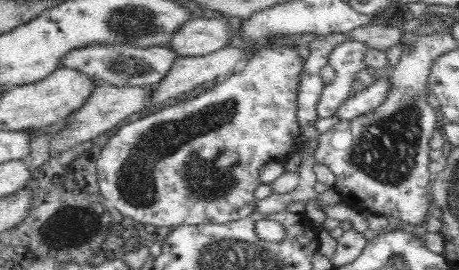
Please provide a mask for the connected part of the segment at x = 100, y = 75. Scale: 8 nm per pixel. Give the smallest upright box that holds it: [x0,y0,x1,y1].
[60,45,180,86]

